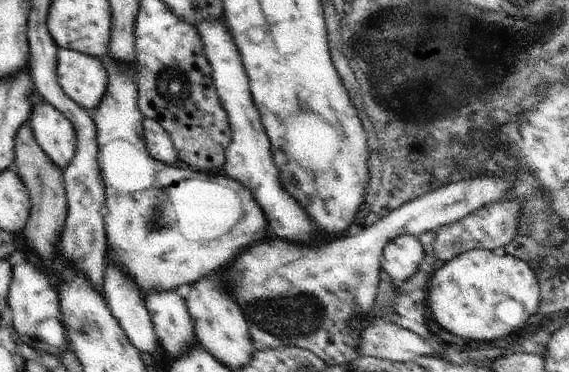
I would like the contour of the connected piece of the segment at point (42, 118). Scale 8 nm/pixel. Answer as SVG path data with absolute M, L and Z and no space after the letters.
M48 101L33 106L28 122L40 148L58 168L66 168L76 152L76 131L57 108Z

